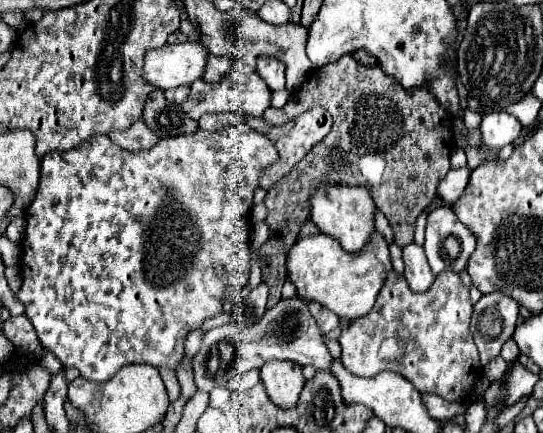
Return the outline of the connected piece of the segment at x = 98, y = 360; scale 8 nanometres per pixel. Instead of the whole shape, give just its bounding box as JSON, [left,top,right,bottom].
[18,124,278,382]

